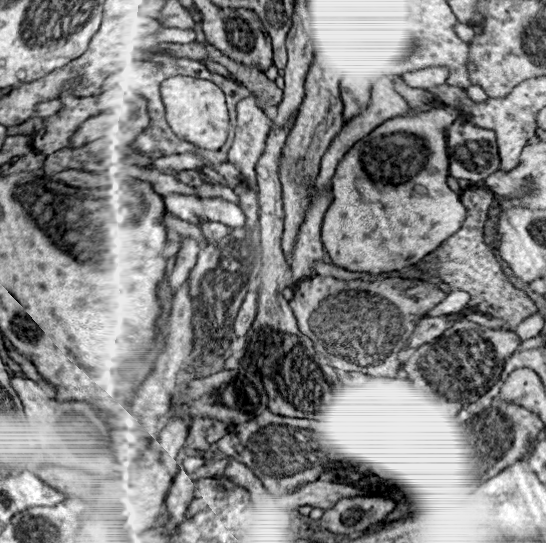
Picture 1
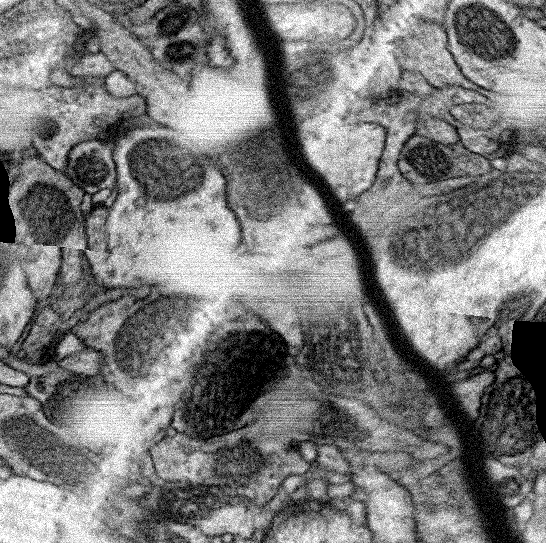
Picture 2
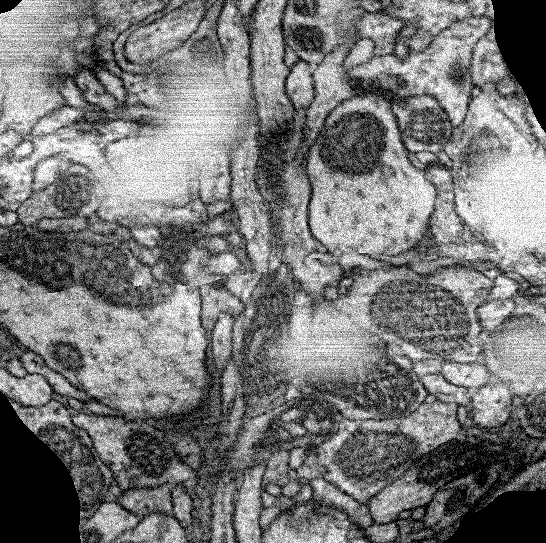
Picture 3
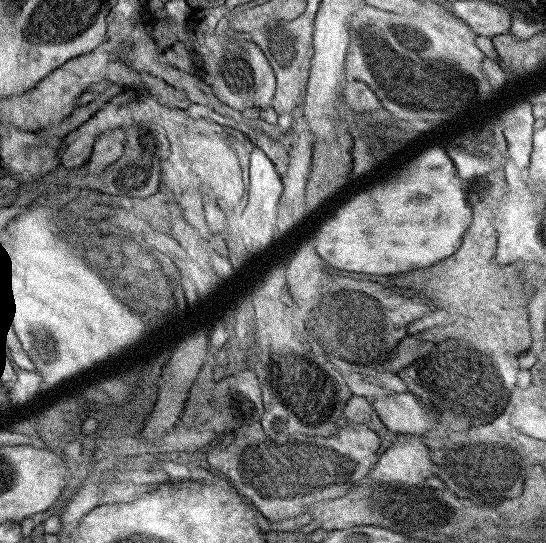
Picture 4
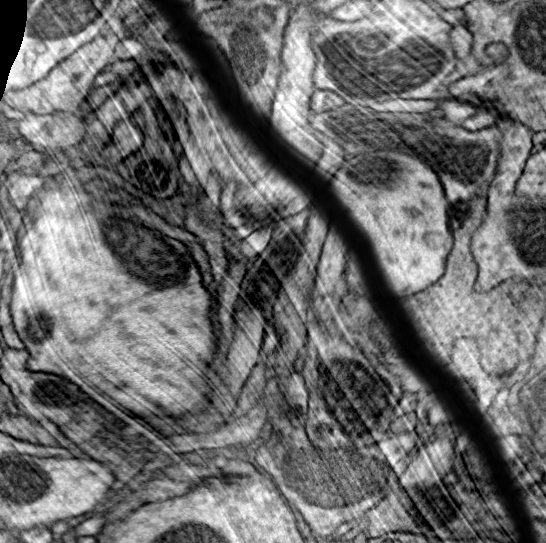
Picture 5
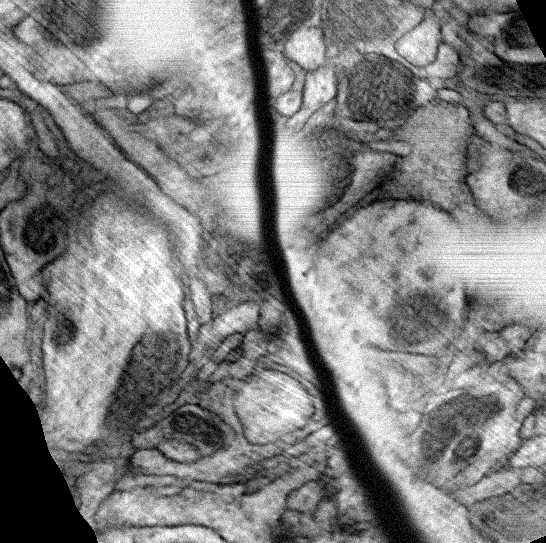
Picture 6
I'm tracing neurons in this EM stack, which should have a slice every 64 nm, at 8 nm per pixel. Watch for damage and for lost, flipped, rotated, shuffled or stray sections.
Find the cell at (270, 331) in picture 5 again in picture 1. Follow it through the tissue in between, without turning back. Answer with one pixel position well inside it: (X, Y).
(244, 321)

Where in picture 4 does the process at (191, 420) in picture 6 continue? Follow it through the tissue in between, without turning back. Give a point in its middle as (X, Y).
(147, 145)

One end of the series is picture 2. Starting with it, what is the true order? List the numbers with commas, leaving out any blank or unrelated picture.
2, 3, 1, 6, 4, 5

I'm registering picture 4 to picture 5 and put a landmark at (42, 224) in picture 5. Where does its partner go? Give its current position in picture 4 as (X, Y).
(20, 255)

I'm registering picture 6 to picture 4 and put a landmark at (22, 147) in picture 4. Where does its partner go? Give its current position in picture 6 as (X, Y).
(99, 486)

